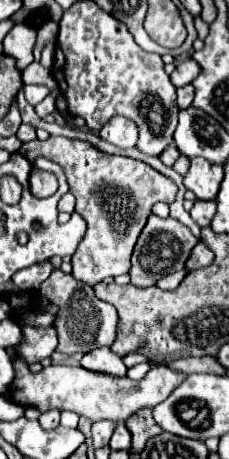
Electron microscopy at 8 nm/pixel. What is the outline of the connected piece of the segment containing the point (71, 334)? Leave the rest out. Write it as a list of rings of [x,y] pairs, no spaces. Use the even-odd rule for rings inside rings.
[[[54,270],[50,274],[50,278],[46,278],[46,282],[42,282],[40,294],[58,306],[58,314],[56,314],[56,322],[54,322],[54,328],[58,334],[58,348],[56,348],[58,352],[86,354],[98,346],[110,346],[114,342],[116,322],[118,322],[116,310],[108,302],[102,302],[88,284],[76,280],[72,274]]]

